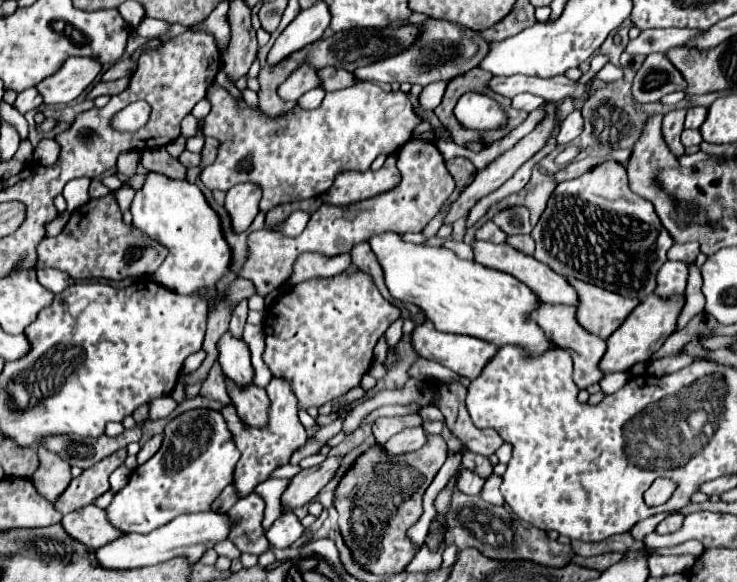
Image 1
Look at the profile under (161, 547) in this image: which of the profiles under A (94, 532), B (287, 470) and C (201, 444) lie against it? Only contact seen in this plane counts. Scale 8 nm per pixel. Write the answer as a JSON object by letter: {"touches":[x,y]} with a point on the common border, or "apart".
{"A":{"touches":[111,541]},"B":"apart","C":{"touches":[168,522]}}

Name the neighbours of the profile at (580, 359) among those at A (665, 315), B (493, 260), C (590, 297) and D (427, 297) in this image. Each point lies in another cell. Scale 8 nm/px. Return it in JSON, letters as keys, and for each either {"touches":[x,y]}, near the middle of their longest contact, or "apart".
{"A":{"touches":[602,358]},"B":{"touches":[558,303]},"C":{"touches":[586,329]},"D":{"touches":[539,326]}}

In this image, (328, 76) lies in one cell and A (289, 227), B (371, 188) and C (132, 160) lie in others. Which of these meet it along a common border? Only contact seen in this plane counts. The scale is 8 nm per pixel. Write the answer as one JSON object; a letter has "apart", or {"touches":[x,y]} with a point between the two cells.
{"A":"apart","B":"apart","C":"apart"}

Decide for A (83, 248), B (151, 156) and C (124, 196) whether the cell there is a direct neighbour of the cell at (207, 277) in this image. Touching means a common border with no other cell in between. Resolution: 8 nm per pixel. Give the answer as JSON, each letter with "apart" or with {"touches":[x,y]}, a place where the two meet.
{"A":{"touches":[158,243]},"B":{"touches":[166,175]},"C":{"touches":[132,199]}}

